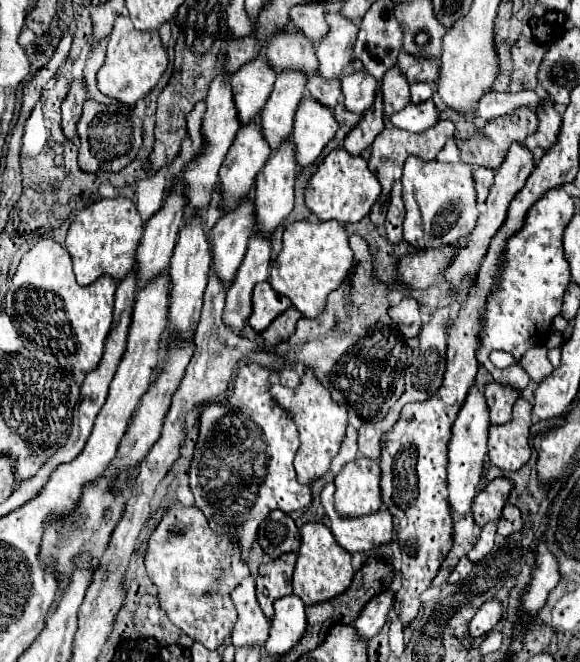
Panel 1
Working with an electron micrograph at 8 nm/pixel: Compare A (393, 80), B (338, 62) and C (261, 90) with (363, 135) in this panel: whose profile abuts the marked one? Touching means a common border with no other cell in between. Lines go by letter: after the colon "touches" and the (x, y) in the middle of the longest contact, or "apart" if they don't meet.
A: touches (383, 103)
B: apart
C: apart

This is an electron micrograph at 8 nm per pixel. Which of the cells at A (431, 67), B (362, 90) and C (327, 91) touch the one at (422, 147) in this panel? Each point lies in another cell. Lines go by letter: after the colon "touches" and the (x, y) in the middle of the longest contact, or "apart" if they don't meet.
A: apart
B: apart
C: apart

